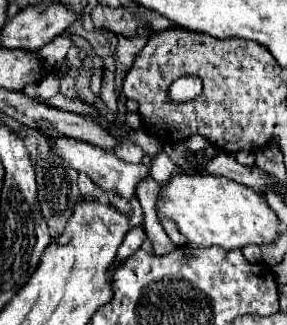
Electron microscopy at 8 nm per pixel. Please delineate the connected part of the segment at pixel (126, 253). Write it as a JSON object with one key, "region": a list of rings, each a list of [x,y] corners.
{"region":[[[134,227],[134,229],[130,229],[130,231],[126,233],[122,245],[118,247],[118,255],[116,255],[118,261],[116,261],[116,265],[122,261],[120,257],[130,257],[134,251],[138,251],[138,249],[142,247],[144,239],[146,239],[146,231],[144,231],[144,227]]]}

